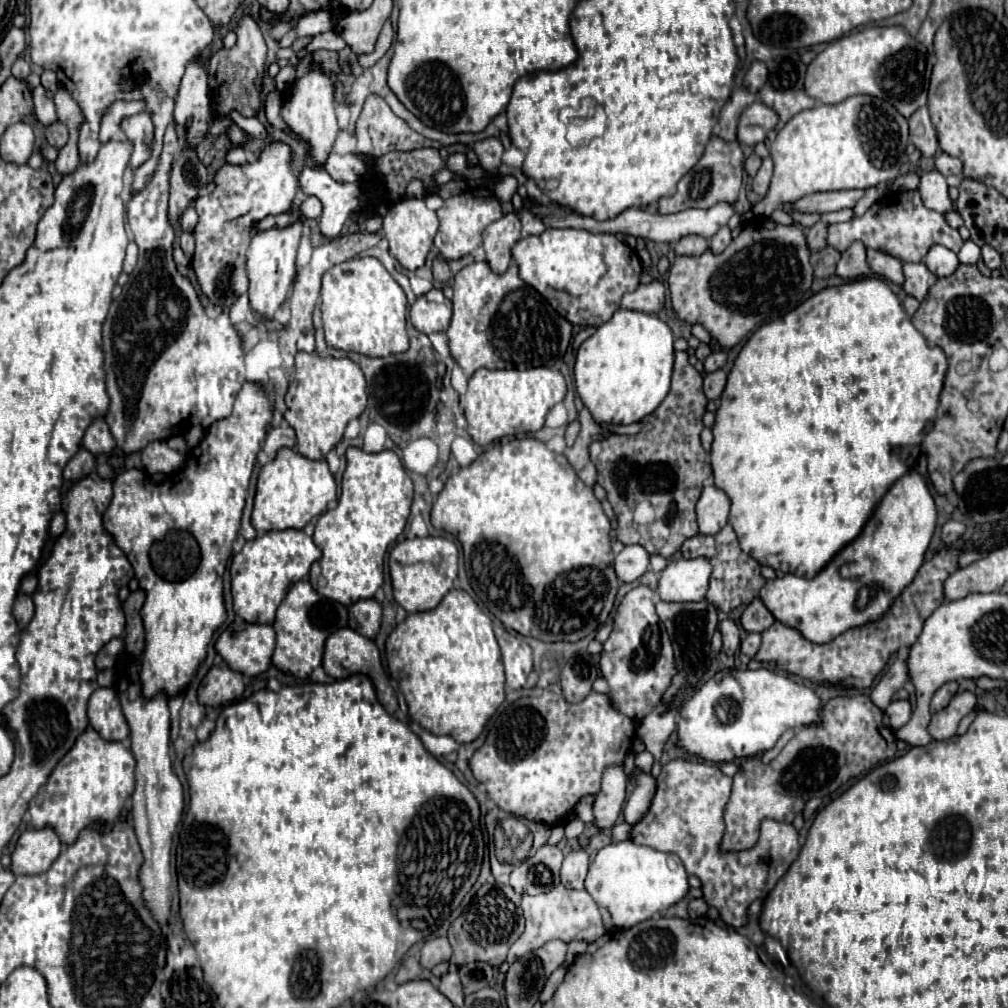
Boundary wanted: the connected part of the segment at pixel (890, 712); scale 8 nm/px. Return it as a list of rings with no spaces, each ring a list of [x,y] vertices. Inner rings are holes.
[[[893,701],[887,709],[885,709],[885,723],[893,729],[899,729],[901,725],[905,725],[911,717],[911,703],[909,701]]]

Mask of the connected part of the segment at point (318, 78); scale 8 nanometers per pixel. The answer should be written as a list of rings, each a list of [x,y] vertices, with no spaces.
[[[315,67],[307,75],[295,79],[293,89],[285,97],[285,103],[281,107],[281,117],[295,135],[299,135],[303,141],[309,143],[309,147],[311,147],[309,155],[311,155],[315,167],[323,167],[331,149],[333,149],[333,143],[335,143],[335,137],[339,131],[335,107],[333,107],[333,83],[331,83],[331,79],[325,73],[317,71]]]

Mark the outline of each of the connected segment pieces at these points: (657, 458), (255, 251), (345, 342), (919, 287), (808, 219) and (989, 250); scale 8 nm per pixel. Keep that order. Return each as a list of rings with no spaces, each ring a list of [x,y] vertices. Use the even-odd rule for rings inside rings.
[[[675,353],[671,389],[665,401],[641,421],[643,429],[635,435],[609,435],[593,441],[589,447],[591,461],[597,467],[597,483],[607,491],[607,499],[617,513],[617,539],[623,545],[639,543],[647,553],[671,559],[685,539],[699,533],[695,503],[705,479],[711,475],[699,441],[703,429],[701,417],[707,405],[701,383],[703,377],[689,363],[687,353]],[[641,495],[655,507],[655,521],[647,525],[633,521],[633,509],[641,501]]]
[[[293,223],[287,229],[269,229],[259,231],[251,247],[247,251],[247,273],[249,273],[249,301],[251,309],[257,311],[263,319],[271,321],[273,315],[279,311],[279,307],[285,303],[287,293],[293,285],[295,277],[295,255],[301,239],[301,223]]]
[[[355,257],[341,265],[331,267],[323,275],[321,285],[321,311],[323,311],[323,327],[325,341],[333,349],[341,349],[347,353],[361,353],[367,357],[387,357],[393,353],[403,353],[409,349],[409,337],[405,329],[407,319],[407,297],[399,283],[389,275],[389,271],[375,257]]]
[[[903,263],[903,273],[905,273],[903,289],[919,301],[927,297],[931,285],[935,285],[937,281],[937,275],[931,273],[925,263]]]
[[[790,203],[783,205],[783,210],[788,213],[796,223],[802,225],[803,227],[810,228],[821,218],[821,216],[817,213],[802,214],[797,211],[793,211],[793,208],[791,207]]]
[[[983,245],[981,255],[983,255],[983,261],[989,269],[997,269],[1001,265],[1001,255],[991,245]]]

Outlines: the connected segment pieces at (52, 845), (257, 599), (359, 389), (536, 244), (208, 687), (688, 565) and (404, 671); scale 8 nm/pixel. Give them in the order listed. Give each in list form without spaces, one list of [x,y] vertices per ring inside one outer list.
[[[35,829],[25,831],[11,855],[11,873],[13,875],[39,875],[45,873],[55,857],[61,853],[61,841],[53,829]]]
[[[301,529],[269,531],[245,543],[245,547],[233,557],[231,563],[231,595],[233,611],[247,623],[275,621],[275,611],[293,583],[305,579],[313,561],[321,557],[321,549]]]
[[[309,353],[295,355],[295,377],[285,395],[285,421],[297,433],[299,453],[307,459],[325,459],[325,455],[341,441],[351,419],[357,419],[367,405],[367,383],[359,365],[351,359],[319,357]]]
[[[545,229],[541,235],[529,235],[515,243],[513,259],[519,265],[519,277],[535,287],[549,305],[571,325],[599,327],[607,323],[619,309],[619,301],[625,293],[635,291],[641,277],[641,259],[615,235],[595,235],[583,229]]]
[[[227,665],[213,667],[199,685],[199,703],[209,707],[219,707],[239,699],[243,691],[245,685],[243,685],[243,675],[239,671],[233,671]]]
[[[673,559],[659,579],[657,593],[663,601],[703,601],[709,585],[711,563],[699,559]]]
[[[451,589],[433,611],[407,615],[387,639],[387,665],[409,705],[411,719],[435,735],[449,735],[457,743],[475,741],[497,707],[505,701],[505,673],[498,640],[508,631],[463,589]]]

